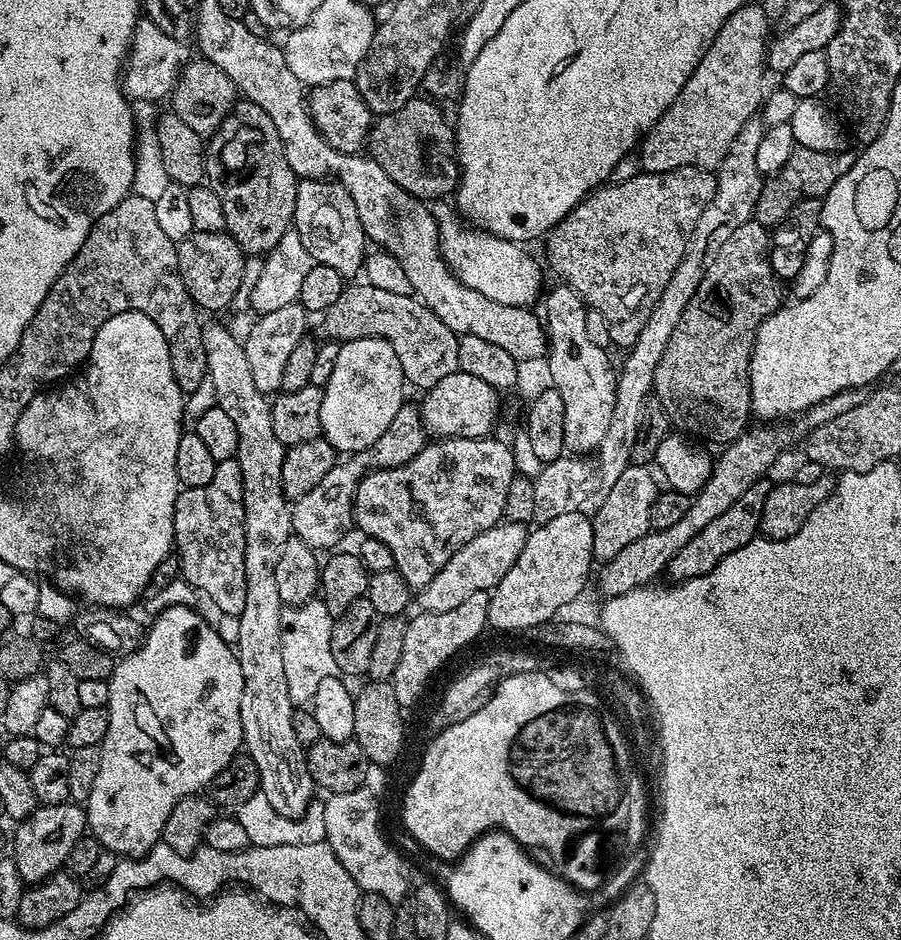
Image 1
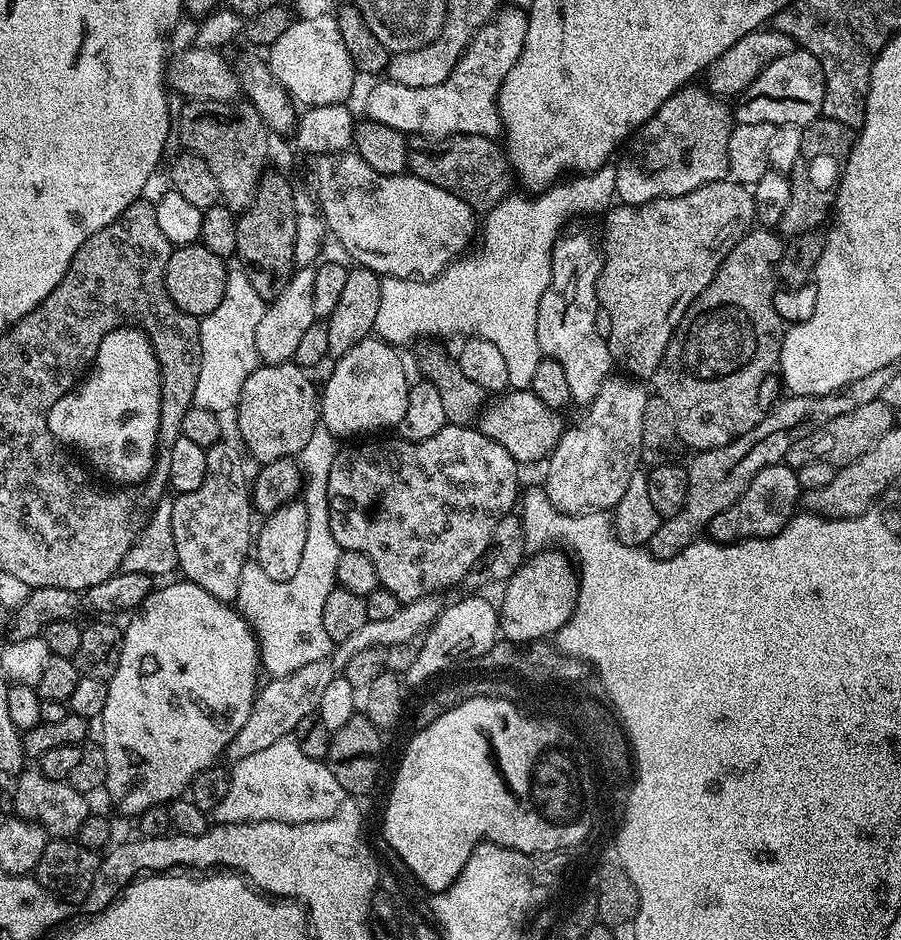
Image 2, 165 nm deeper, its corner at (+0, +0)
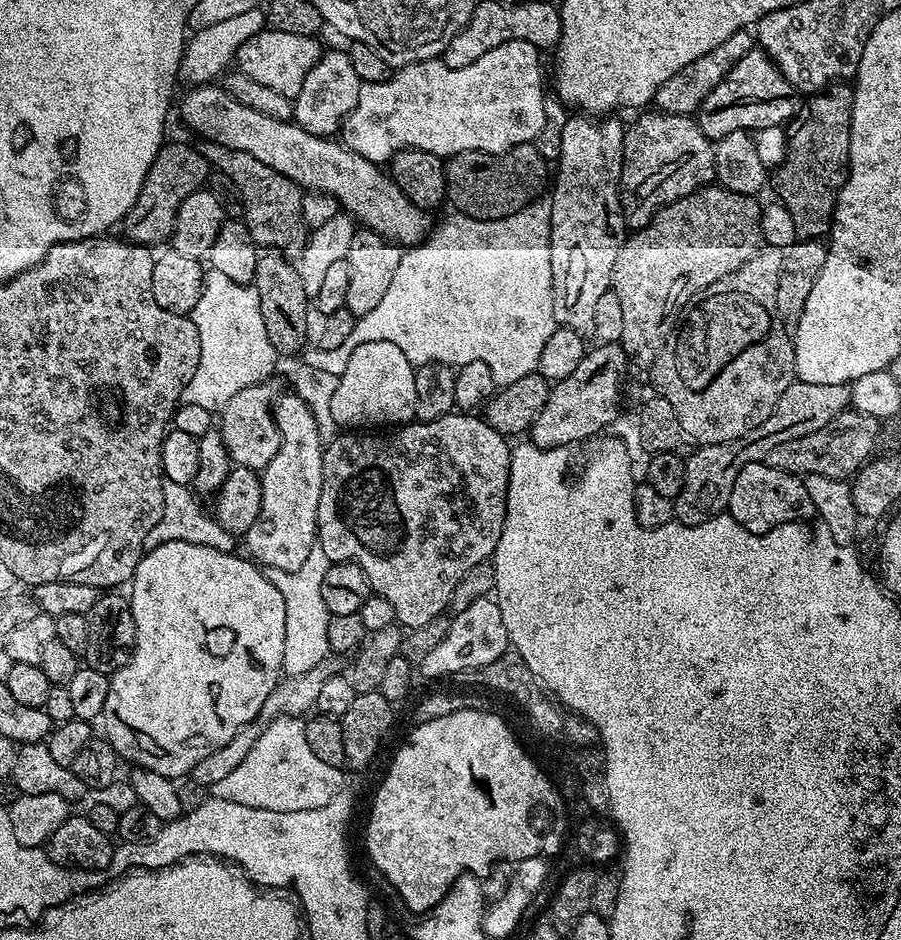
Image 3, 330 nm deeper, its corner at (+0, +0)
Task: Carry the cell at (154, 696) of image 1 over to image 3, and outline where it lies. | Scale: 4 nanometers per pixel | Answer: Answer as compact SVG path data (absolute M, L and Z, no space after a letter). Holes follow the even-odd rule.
M170 541L158 548L145 551L138 562L136 573L130 581L132 617L136 627L136 649L132 651L126 666L111 673L110 694L106 694L106 706L102 717L103 735L112 743L121 761L129 760L129 765L154 770L154 774L162 774L169 778L187 777L202 758L207 758L214 751L226 746L243 727L259 717L266 698L270 697L271 691L281 681L284 672L282 650L286 650L286 602L282 602L282 594L278 594L275 586L268 581L267 575L251 559L241 556L220 553L216 549L192 545L190 542Z

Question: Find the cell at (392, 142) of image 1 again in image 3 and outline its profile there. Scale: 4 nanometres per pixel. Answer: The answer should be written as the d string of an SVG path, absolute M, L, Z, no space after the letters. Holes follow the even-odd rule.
M535 143L519 144L508 152L463 152L451 157L447 161L444 173L448 183L447 199L457 213L461 216L478 218L479 220L501 220L518 210L522 210L528 204L541 199L544 187L547 189L550 184L550 172L548 176L548 164L544 161L542 153L536 149Z

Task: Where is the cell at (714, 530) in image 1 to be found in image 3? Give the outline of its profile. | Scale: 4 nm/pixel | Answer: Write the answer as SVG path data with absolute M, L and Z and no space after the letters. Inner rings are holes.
M755 460L742 466L738 478L734 478L734 490L730 490L726 512L746 530L759 533L783 524L795 524L804 518L800 516L813 515L810 494L806 494L803 479L794 472L770 466L764 460Z

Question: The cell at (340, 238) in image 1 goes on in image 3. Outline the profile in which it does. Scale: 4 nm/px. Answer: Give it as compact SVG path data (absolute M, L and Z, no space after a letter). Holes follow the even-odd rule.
M325 51L306 76L306 82L302 82L302 90L298 90L294 97L292 106L294 123L315 136L335 137L341 131L344 119L352 113L354 106L358 106L360 86L358 73L354 70L347 51Z

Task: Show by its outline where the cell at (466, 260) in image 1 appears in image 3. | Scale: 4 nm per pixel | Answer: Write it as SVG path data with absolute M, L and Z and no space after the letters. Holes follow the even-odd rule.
M196 86L180 104L180 116L192 132L208 139L212 146L245 152L258 162L266 162L278 174L290 178L309 193L322 192L333 196L337 205L356 221L361 229L377 232L393 244L417 246L425 243L434 223L425 209L414 206L402 194L391 175L381 165L354 154L343 143L332 138L315 136L294 122L266 118L250 106L242 106L223 87Z

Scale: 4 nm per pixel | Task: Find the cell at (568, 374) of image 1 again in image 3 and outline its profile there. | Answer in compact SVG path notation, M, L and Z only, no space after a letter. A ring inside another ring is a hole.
M575 115L560 132L560 173L555 173L550 195L550 270L557 325L588 338L595 330L594 306L612 287L614 262L618 262L618 250L622 250L626 239L624 208L620 204L626 128L616 118Z

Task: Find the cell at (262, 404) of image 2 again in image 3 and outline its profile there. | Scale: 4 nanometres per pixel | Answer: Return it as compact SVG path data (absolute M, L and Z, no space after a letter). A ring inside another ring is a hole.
M270 380L260 381L259 384L251 384L245 390L240 390L230 398L230 402L221 411L220 431L223 434L223 441L226 442L227 452L236 466L261 472L280 449L280 432L277 430L272 409L272 394L276 388L272 383Z

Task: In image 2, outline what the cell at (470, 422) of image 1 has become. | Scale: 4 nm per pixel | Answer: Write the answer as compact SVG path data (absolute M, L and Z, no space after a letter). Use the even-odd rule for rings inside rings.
M505 391L497 395L496 400L487 405L478 417L478 427L486 438L498 442L510 453L517 462L517 465L536 464L547 461L555 449L556 443L562 438L566 422L560 416L561 413L555 408L546 406L542 398L538 398L532 391L524 392Z

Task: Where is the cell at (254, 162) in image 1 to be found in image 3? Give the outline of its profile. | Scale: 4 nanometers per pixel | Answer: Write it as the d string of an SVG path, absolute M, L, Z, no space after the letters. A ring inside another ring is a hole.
M264 254L257 259L256 262L256 278L254 287L260 305L262 306L262 322L266 322L266 334L270 334L270 342L274 346L274 350L281 357L292 356L303 353L306 348L304 339L308 336L308 308L310 312L310 297L306 294L306 290L302 286L302 278L300 277L300 269L291 259L285 258L279 254Z

